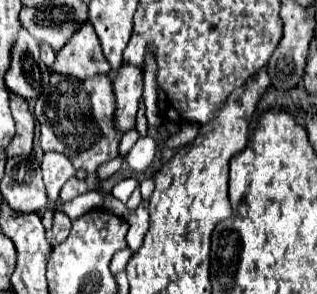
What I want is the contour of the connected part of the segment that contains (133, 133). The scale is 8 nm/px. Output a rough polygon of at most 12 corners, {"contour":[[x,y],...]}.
{"contour":[[133,127],[121,139],[121,155],[125,155],[135,141],[139,131]]}

